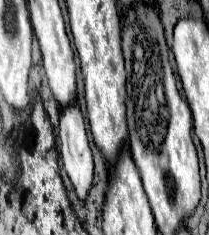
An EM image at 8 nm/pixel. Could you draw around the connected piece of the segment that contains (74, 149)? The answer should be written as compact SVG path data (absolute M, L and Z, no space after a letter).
M77 101L61 111L59 123L59 141L61 141L61 159L63 167L75 185L79 199L87 195L93 181L93 157L89 149L89 135L83 119L83 111Z

